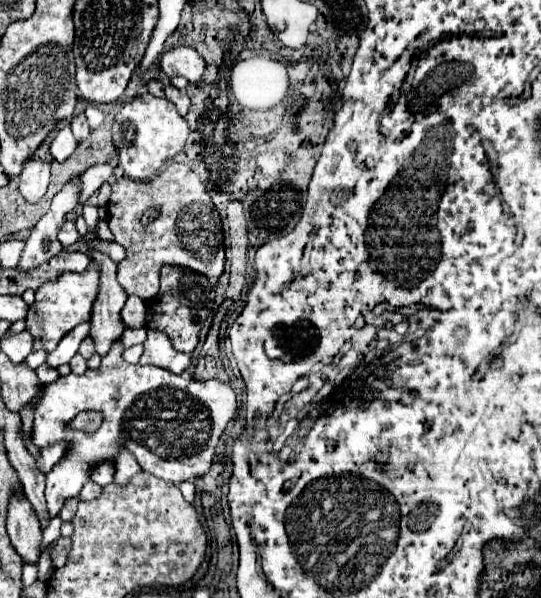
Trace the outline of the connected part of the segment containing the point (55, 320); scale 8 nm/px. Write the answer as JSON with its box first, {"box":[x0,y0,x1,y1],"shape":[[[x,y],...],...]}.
{"box":[27,262,99,352],"shape":[[[89,262],[83,274],[59,274],[55,282],[45,282],[35,292],[35,302],[29,306],[27,312],[27,330],[35,338],[35,350],[43,348],[47,352],[55,350],[59,340],[79,322],[91,318],[91,302],[95,302],[95,290],[99,290],[99,266]]]}

